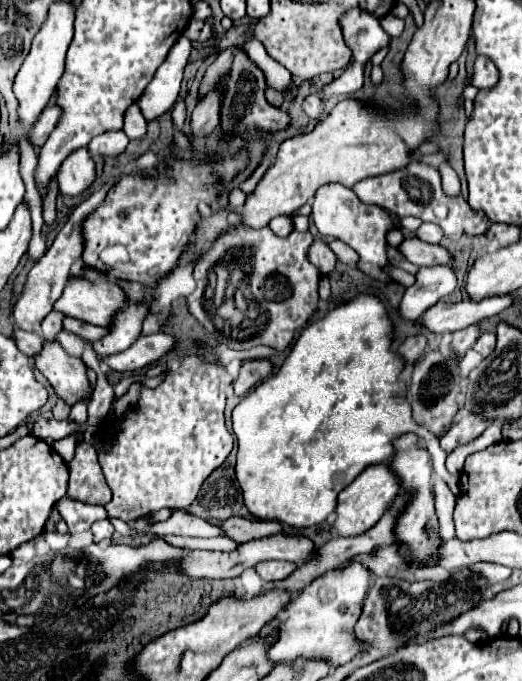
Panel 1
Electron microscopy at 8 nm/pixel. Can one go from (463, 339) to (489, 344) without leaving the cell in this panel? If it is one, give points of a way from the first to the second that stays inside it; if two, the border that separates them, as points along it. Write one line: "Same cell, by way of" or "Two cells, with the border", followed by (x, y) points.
Two cells, with the border (472, 349), (472, 347), (475, 345), (475, 342), (477, 341), (477, 338), (479, 338), (483, 331)

